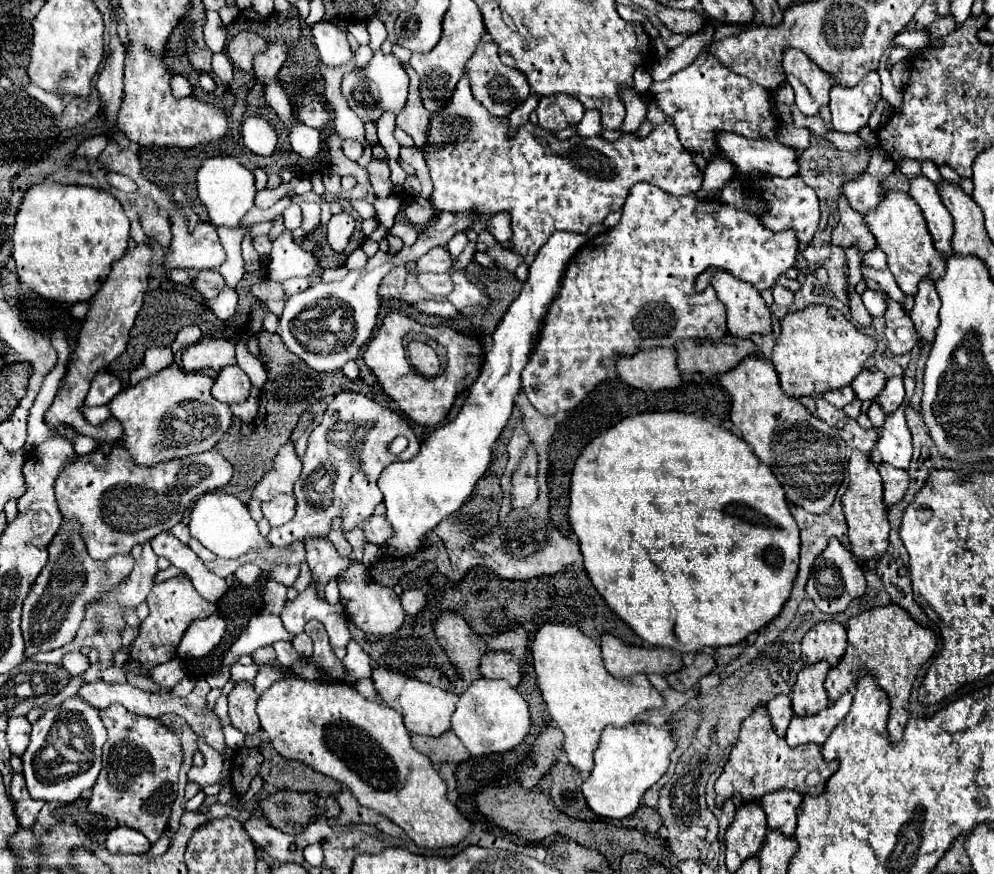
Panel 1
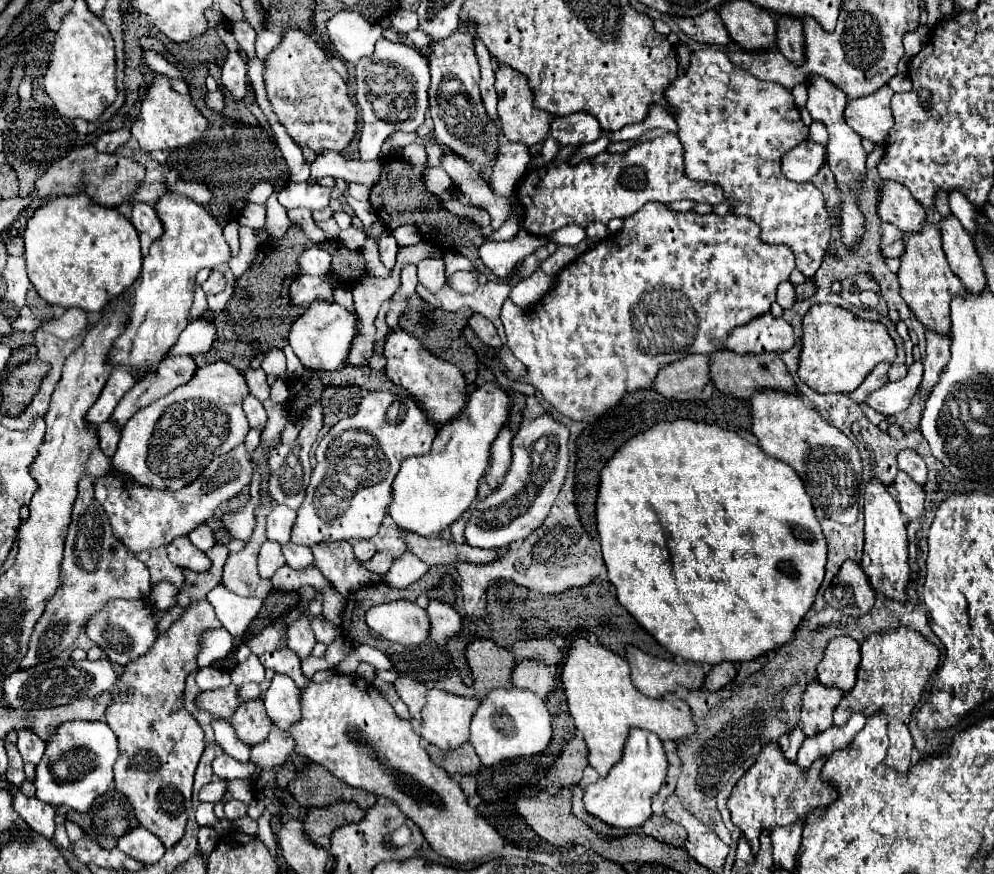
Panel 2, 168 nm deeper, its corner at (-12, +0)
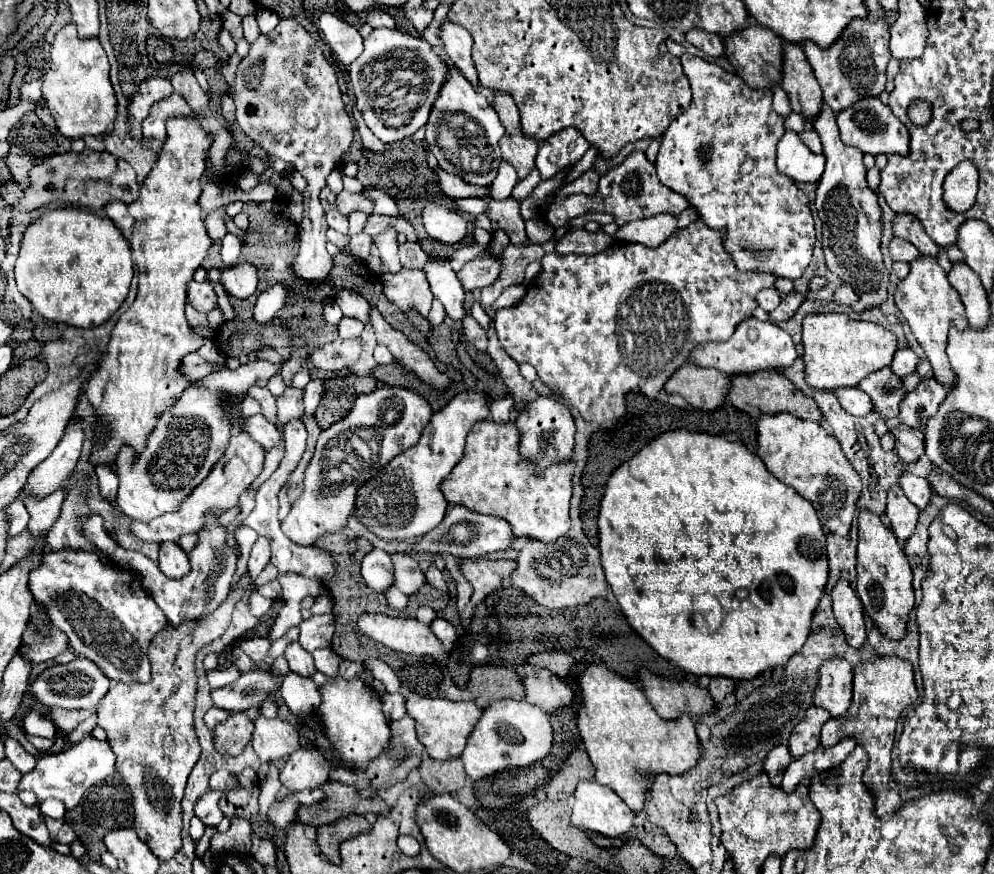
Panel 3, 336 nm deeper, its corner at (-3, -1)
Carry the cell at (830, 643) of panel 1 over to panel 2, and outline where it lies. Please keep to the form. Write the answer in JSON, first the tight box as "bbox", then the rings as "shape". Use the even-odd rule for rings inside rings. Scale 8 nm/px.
{"bbox":[818,635,860,691],"shape":[[[842,635],[830,639],[824,657],[818,663],[818,681],[828,687],[840,687],[850,691],[856,683],[856,671],[860,665],[860,645],[856,639]]]}

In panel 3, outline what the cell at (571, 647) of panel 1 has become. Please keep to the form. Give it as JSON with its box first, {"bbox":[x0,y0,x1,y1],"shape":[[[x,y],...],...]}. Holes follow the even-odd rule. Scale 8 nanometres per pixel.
{"bbox":[577,664,701,814],"shape":[[[589,664],[579,674],[577,684],[583,692],[583,702],[581,702],[581,708],[577,714],[577,728],[579,728],[579,736],[585,744],[585,750],[595,766],[595,780],[599,784],[613,788],[635,814],[645,810],[645,792],[651,790],[649,774],[651,776],[683,774],[699,762],[701,744],[699,744],[691,718],[683,716],[683,720],[679,720],[679,724],[667,724],[667,720],[657,716],[657,712],[653,710],[653,706],[649,704],[649,700],[645,698],[645,694],[641,692],[641,688],[635,682],[629,682],[629,680],[617,676],[615,672],[607,670],[603,664]]]}

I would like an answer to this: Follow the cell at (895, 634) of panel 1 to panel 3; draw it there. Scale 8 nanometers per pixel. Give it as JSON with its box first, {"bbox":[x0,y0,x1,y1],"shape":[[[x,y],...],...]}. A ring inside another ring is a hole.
{"bbox":[821,656,917,818],"shape":[[[879,656],[875,662],[863,662],[855,666],[853,680],[853,704],[847,716],[829,720],[821,730],[821,746],[831,748],[843,738],[855,738],[865,748],[869,764],[863,774],[863,784],[875,796],[875,814],[879,818],[891,816],[899,810],[901,796],[897,784],[891,778],[891,748],[895,742],[895,726],[899,714],[917,700],[917,688],[913,682],[913,666],[897,656]]]}

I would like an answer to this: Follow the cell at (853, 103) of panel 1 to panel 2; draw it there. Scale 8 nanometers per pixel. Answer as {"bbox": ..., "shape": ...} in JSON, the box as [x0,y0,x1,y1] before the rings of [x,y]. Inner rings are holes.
{"bbox":[846,85,894,143],"shape":[[[884,85],[876,93],[852,99],[846,105],[846,123],[864,139],[872,143],[884,143],[888,129],[892,127],[892,113],[890,113],[890,99],[894,91]]]}

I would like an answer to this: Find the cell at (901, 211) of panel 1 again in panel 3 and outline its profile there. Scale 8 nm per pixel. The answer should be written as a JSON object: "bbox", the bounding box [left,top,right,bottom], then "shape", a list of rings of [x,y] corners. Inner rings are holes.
{"bbox":[895,256,967,388],"shape":[[[921,256],[921,260],[911,262],[909,276],[901,280],[901,284],[895,290],[895,304],[905,316],[905,320],[909,322],[911,332],[923,346],[925,356],[933,366],[935,380],[939,380],[939,384],[943,384],[945,388],[951,388],[955,384],[955,372],[951,370],[947,354],[945,354],[947,332],[951,324],[955,324],[957,330],[967,328],[967,316],[965,316],[965,308],[957,290],[947,282],[947,274],[937,264],[937,260],[931,260],[929,256]]]}

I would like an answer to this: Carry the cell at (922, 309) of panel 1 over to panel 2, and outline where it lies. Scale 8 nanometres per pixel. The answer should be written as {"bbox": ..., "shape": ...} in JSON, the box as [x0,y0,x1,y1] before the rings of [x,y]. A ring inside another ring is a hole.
{"bbox":[922,329,950,395],"shape":[[[926,329],[926,359],[924,359],[924,379],[922,379],[922,393],[928,395],[932,387],[938,383],[940,371],[944,363],[948,363],[950,355],[950,335]]]}

